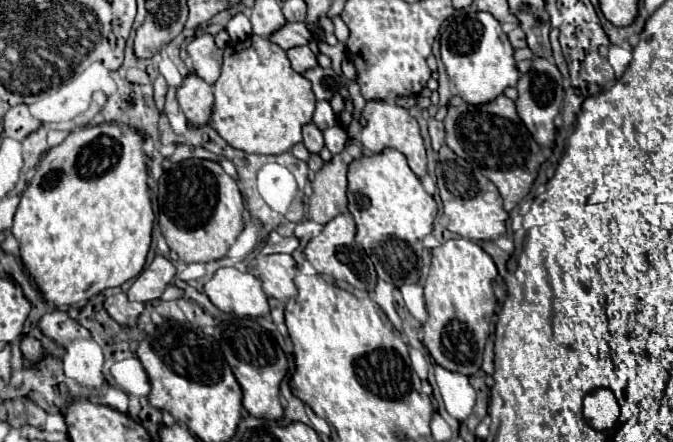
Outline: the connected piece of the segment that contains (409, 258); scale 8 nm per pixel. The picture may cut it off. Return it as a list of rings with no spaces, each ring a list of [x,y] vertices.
[[[393,148],[361,156],[349,164],[347,182],[347,208],[357,224],[355,240],[375,264],[377,276],[393,286],[419,282],[423,270],[421,242],[433,228],[437,202],[425,192],[405,156]]]

